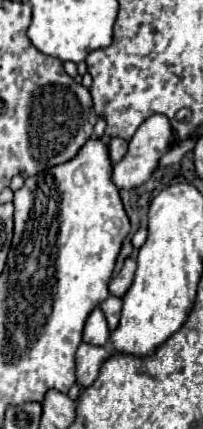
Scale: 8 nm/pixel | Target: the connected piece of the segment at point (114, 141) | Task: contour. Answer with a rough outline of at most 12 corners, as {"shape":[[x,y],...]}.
{"shape":[[110,138],[112,162],[118,162],[126,154],[126,140]]}

